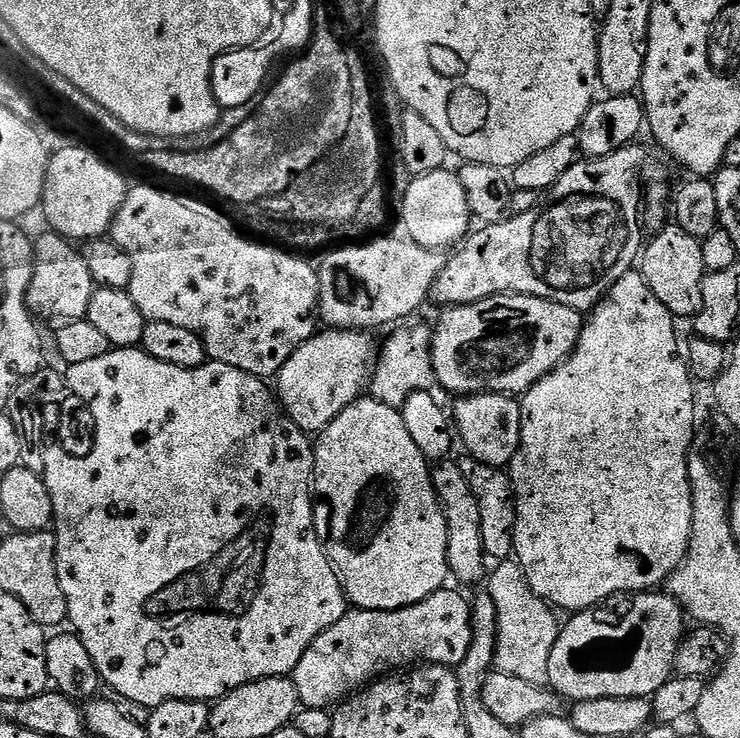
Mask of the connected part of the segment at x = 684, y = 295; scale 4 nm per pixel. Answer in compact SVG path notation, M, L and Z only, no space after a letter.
M665 226L645 243L638 261L640 277L650 286L654 298L670 310L673 317L695 318L702 310L702 282L706 269L702 262L702 241L686 234L686 230Z

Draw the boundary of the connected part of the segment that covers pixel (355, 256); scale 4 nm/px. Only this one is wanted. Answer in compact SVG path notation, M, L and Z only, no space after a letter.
M372 238L367 242L357 243L355 246L337 247L323 257L324 304L322 306L322 321L328 328L377 330L376 328L382 327L383 324L396 326L407 321L407 316L414 315L424 303L429 303L438 274L444 269L445 253L434 248L424 248L418 242L412 241L411 244L408 240L376 239L380 238Z

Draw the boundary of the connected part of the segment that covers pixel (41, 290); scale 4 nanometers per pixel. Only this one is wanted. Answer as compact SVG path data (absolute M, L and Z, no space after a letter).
M44 230L40 237L32 240L32 277L27 302L28 311L33 317L41 321L56 320L55 322L83 320L90 310L93 291L90 266L86 266L83 255L73 241L66 240L51 230Z

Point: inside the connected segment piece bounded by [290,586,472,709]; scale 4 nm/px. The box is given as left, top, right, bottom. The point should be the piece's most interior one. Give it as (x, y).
(363, 646)

